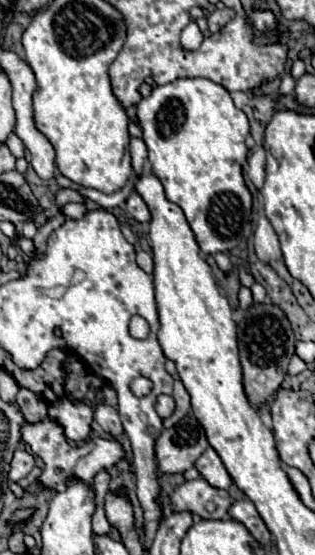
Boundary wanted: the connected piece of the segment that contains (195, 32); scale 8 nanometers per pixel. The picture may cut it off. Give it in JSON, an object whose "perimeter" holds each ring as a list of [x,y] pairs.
{"perimeter":[[[189,23],[189,25],[183,29],[183,33],[181,33],[181,45],[183,45],[185,49],[193,51],[193,49],[197,49],[197,47],[201,45],[201,41],[203,41],[203,35],[201,35],[197,23]]]}

